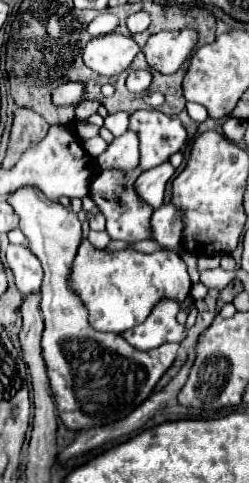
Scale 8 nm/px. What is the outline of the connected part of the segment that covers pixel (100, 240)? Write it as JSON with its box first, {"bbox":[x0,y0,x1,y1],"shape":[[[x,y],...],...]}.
{"bbox":[87,231,111,249],"shape":[[[89,231],[87,239],[89,239],[91,245],[97,247],[97,249],[105,249],[105,247],[111,243],[111,239],[109,239],[109,235],[107,235],[105,231],[103,231],[103,233],[99,233],[99,231]]]}

